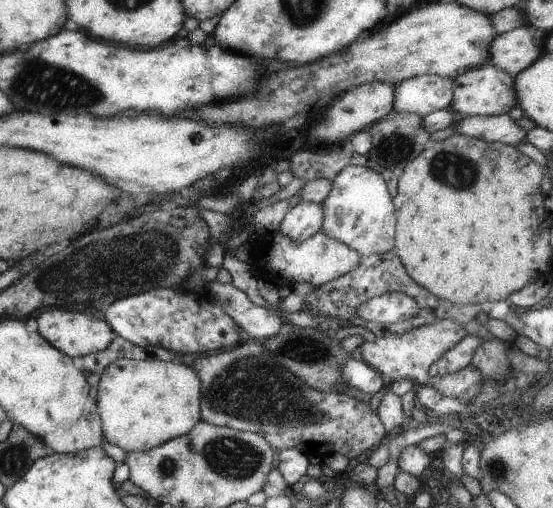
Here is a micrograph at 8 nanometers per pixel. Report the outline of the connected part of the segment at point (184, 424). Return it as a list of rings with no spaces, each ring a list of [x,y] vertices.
[[[121,358],[112,362],[101,374],[97,389],[95,402],[101,418],[103,440],[120,446],[128,453],[147,451],[171,438],[186,434],[202,419],[203,386],[195,368],[188,361],[139,361]]]

